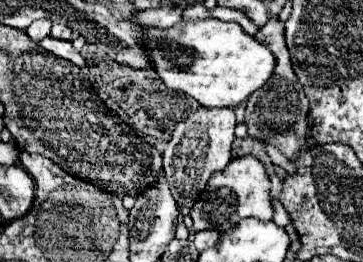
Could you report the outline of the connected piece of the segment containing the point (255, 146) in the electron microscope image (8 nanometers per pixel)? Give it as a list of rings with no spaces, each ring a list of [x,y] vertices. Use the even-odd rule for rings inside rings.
[[[245,137],[245,139],[235,139],[235,143],[233,143],[233,157],[243,157],[243,155],[253,155],[253,157],[257,157],[263,165],[265,165],[265,169],[267,169],[267,175],[273,175],[275,171],[273,171],[273,163],[271,163],[271,159],[269,159],[269,155],[267,155],[267,151],[263,149],[263,145],[261,145],[261,141],[259,139],[251,139],[251,137]]]

